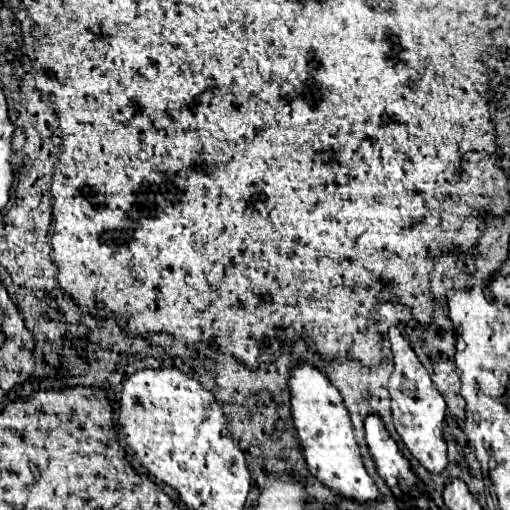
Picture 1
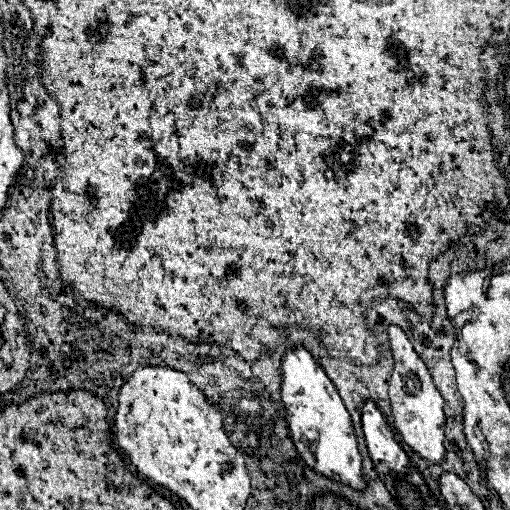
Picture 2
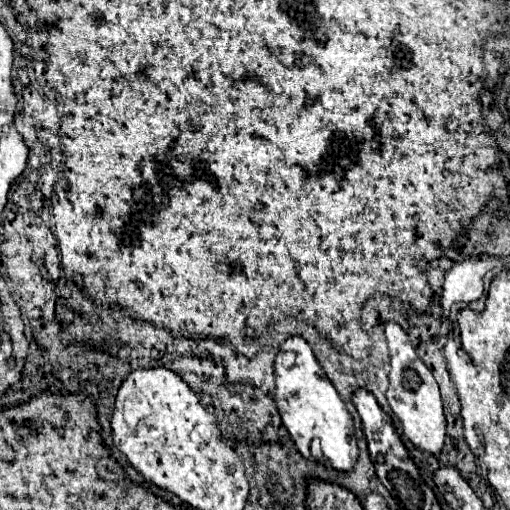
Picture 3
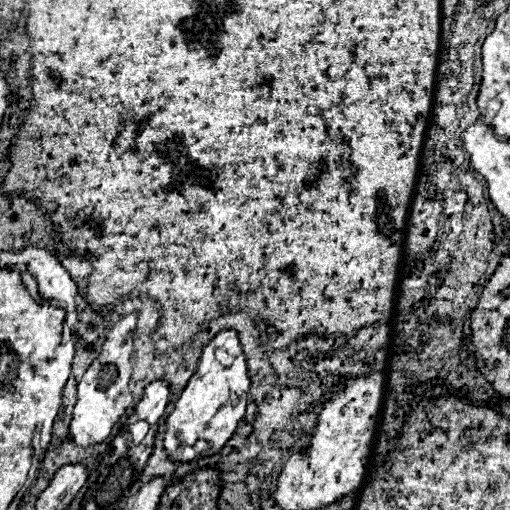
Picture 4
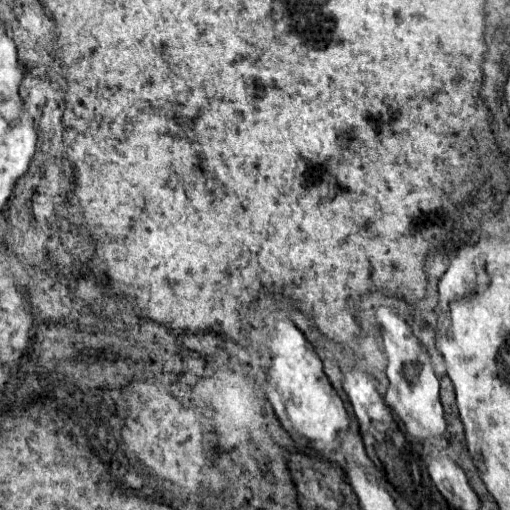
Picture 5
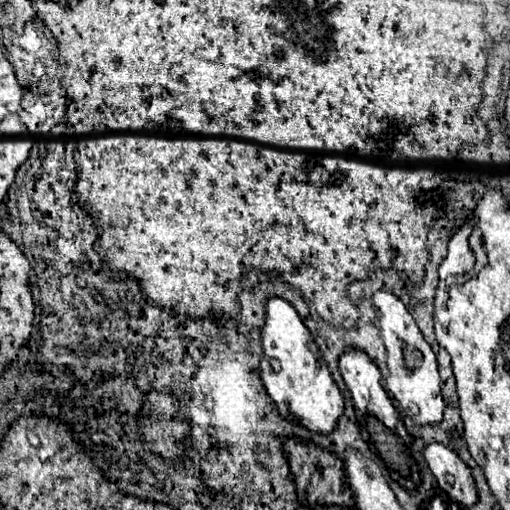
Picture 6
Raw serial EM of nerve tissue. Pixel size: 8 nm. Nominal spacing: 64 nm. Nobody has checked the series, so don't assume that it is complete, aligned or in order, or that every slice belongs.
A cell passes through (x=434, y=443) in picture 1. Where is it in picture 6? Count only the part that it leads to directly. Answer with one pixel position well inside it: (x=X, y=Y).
(x=413, y=379)

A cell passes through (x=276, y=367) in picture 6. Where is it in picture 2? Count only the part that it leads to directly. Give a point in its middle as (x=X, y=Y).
(x=316, y=413)

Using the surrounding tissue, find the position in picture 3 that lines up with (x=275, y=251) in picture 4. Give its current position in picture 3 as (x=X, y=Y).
(x=247, y=249)

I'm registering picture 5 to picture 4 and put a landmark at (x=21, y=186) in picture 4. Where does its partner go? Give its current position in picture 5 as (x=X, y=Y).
(x=490, y=186)

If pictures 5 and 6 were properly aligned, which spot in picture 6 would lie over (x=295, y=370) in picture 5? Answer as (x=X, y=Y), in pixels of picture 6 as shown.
(x=296, y=358)

